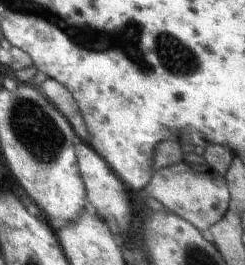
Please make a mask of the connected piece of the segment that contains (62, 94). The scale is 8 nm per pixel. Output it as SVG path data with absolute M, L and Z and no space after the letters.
M47 77L41 85L41 93L65 116L65 119L73 127L77 139L87 142L89 131L83 121L83 115L79 111L74 97L58 81Z

